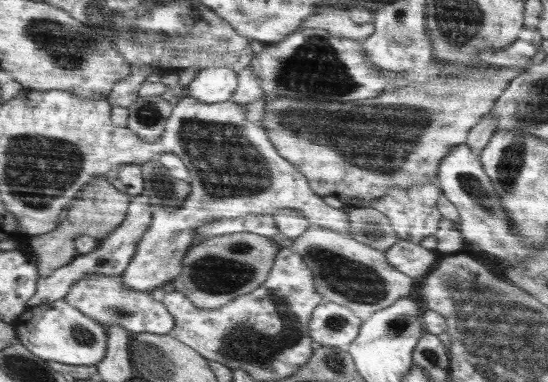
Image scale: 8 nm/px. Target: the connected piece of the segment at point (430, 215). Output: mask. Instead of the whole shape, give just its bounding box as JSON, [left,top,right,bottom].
[372,181,442,243]

